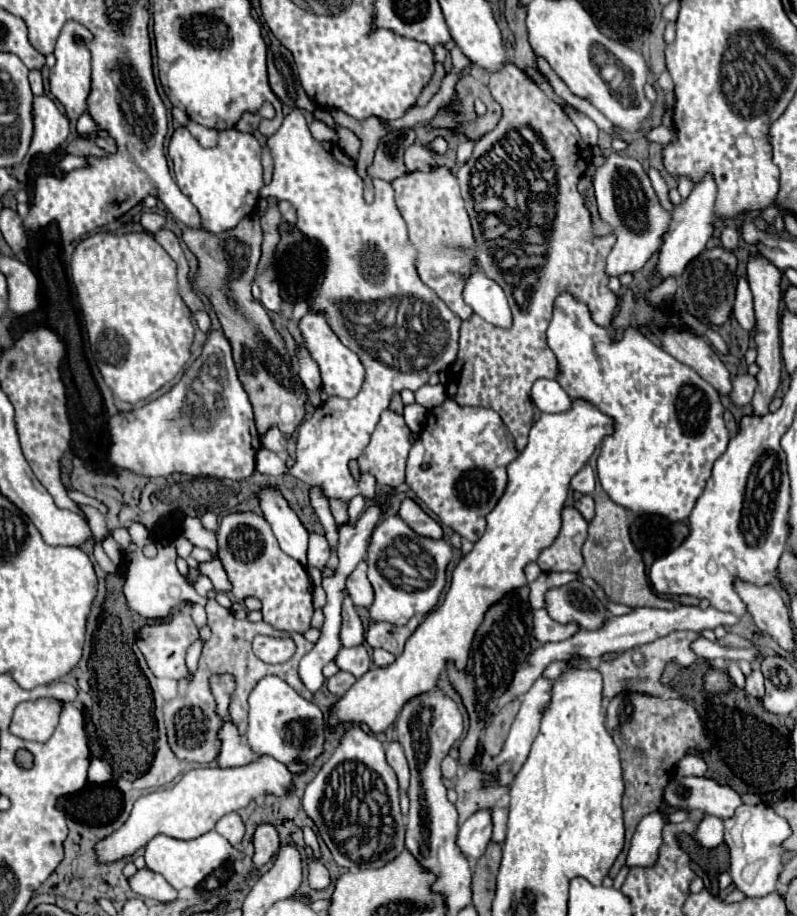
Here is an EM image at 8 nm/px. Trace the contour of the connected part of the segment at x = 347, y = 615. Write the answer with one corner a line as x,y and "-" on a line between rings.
345,599
345,609
343,609
343,629
341,629
341,643
345,647
355,647
361,645
365,639
365,627
361,617
355,611
355,605

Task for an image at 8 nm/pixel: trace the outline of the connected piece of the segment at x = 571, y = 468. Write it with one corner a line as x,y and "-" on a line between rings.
573,399
571,409
565,413
541,413
537,423
531,427
529,443
525,451
509,465
509,485
493,513
487,517
487,529
483,537
473,545
473,551
465,555
459,565
453,571
453,583
447,591
443,605
431,611
425,621
419,625
419,629
409,637
403,655
397,657
397,661
389,667
373,667
369,673
357,679
357,683
343,695
343,699
335,705
335,709
329,715
329,727
335,723
367,723
373,733
385,731
389,725
395,723
397,713
409,697
415,697
417,693
425,693
435,689
441,669
445,669
447,661
455,661
457,669
465,667
465,661
469,657
469,645
473,643
473,633
477,631
477,625
481,625
481,617
485,615
485,609
501,597
501,593
507,593
509,589
517,589
517,585
525,585
525,565
535,561
541,549
545,545
551,545
561,529
561,511
567,499
569,481
573,475
577,475
593,455
593,451
601,445
601,441
613,433
613,419
605,413
601,413
593,403
585,399

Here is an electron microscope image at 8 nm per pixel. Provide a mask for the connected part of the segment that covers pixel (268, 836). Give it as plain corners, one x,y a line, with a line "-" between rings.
269,823
259,825
257,831
255,831
255,837
253,837
253,843
255,843
255,857
253,857
253,861
255,861
257,867
261,867
261,865
265,865
271,859
271,855
279,847
277,829
273,825
269,825

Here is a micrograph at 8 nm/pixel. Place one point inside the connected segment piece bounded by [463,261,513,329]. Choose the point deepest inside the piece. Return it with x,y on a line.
488,300

